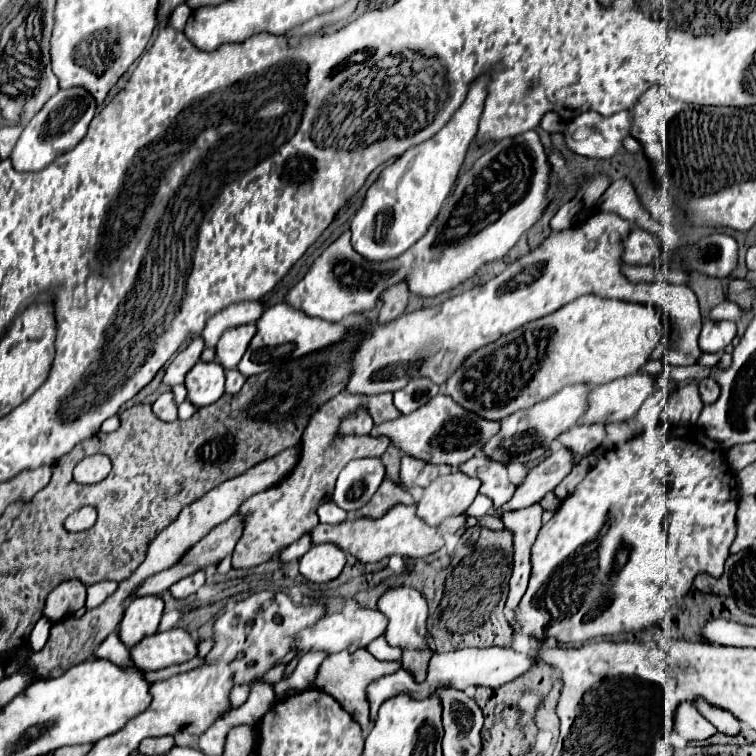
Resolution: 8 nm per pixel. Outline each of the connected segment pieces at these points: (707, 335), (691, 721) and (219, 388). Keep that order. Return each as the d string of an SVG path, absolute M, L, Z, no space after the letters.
M705 320L699 334L699 348L703 352L723 352L735 338L735 322L729 320Z
M683 702L677 708L677 714L675 714L675 732L685 742L693 742L693 740L707 740L717 730L715 730L715 726L707 718L701 716L701 712L695 706Z
M199 362L185 378L189 400L197 408L217 402L225 392L223 384L225 368L219 362Z

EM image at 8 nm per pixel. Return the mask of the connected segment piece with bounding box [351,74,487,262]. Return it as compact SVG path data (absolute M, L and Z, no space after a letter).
M479 76L469 88L469 94L449 124L431 140L409 148L399 160L387 166L377 182L367 190L365 202L351 220L351 246L363 258L383 262L397 258L425 236L431 222L437 218L441 204L453 190L465 152L477 134L477 124L487 96L487 76Z

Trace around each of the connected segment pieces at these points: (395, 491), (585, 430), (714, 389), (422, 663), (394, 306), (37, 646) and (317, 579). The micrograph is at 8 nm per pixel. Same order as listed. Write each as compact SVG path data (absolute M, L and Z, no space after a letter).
M383 480L383 484L379 486L379 490L373 494L373 498L359 508L353 516L355 518L381 518L383 514L387 514L387 510L395 504L411 504L413 498L397 484Z
M591 424L569 428L557 438L557 442L573 454L587 454L595 450L603 438L605 438L605 424Z
M705 378L705 380L699 382L699 392L701 392L703 404L711 404L711 402L715 402L719 398L721 388L713 378Z
M405 650L403 656L401 656L401 668L403 670L409 670L411 676L415 676L419 682L425 680L425 674L427 674L427 662L431 658L431 650L423 650L423 652L417 652L417 650Z
M397 284L393 288L389 288L383 296L381 296L381 312L379 312L379 318L377 322L379 324L385 324L385 322L391 322L395 320L397 316L401 316L405 312L405 306L407 306L407 300L409 300L409 292L403 284Z
M41 618L41 620L35 624L35 628L33 628L33 632L31 632L31 638L29 638L29 650L39 652L39 650L45 646L47 636L49 636L49 628L51 628L51 620L49 620L49 618Z
M317 544L311 546L311 550L301 558L299 572L309 582L325 584L341 574L345 562L345 552L335 548L335 544Z

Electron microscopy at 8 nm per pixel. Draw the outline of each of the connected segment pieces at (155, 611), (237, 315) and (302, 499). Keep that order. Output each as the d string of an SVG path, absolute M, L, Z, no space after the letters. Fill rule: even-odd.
M143 596L133 598L123 612L119 622L119 638L127 648L133 648L143 636L151 636L157 632L159 620L163 614L163 600L159 596Z
M245 300L241 304L233 304L227 306L223 312L215 314L205 330L203 330L203 340L209 348L213 348L217 344L217 340L221 338L221 334L227 328L235 328L235 326L243 326L243 324L251 324L257 322L259 316L265 310L265 302L263 300Z
M341 392L335 398L331 398L327 404L323 404L315 416L307 422L307 428L303 430L301 438L301 458L297 462L297 468L293 468L275 488L269 488L267 492L259 492L251 496L251 500L243 502L239 506L239 514L243 516L243 534L237 540L237 546L233 550L233 568L253 568L259 564L265 564L277 556L279 550L299 540L303 534L311 532L317 524L317 508L319 504L325 504L331 500L331 492L335 488L335 480L339 472L345 468L349 460L355 458L369 458L369 456L381 456L389 440L379 436L341 436L339 424L345 416L353 414L357 408L365 408L375 424L395 420L401 414L393 406L393 394L377 394L377 396L355 396L349 392ZM351 400L351 404L343 404Z

